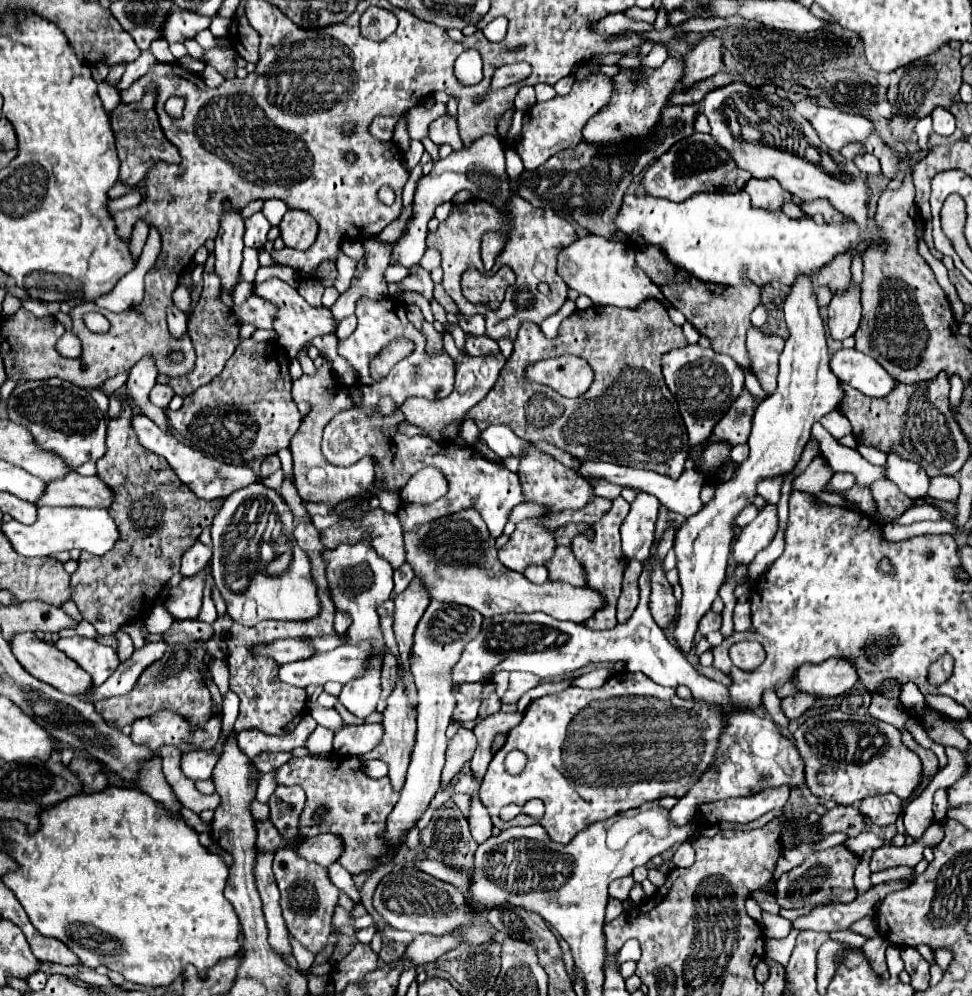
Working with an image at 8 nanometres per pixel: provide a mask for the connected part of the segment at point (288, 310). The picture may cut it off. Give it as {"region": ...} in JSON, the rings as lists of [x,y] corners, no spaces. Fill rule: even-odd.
{"region":[[[271,277],[267,279],[265,283],[261,285],[255,285],[255,295],[261,295],[269,301],[275,301],[275,305],[279,305],[279,315],[275,319],[275,333],[277,333],[277,341],[279,345],[287,351],[289,357],[297,357],[297,353],[303,349],[303,345],[307,341],[311,341],[313,337],[317,335],[327,335],[327,333],[333,333],[335,331],[335,325],[333,325],[333,317],[329,313],[327,307],[321,307],[321,309],[315,309],[311,307],[299,293],[297,289],[289,287],[285,281],[281,281],[279,277]]]}

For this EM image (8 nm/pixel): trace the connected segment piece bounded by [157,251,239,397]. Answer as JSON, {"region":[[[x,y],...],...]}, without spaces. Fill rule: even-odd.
{"region":[[[209,251],[207,263],[205,263],[205,273],[203,273],[203,293],[201,293],[203,301],[199,301],[195,305],[193,313],[189,315],[189,325],[187,325],[189,335],[191,335],[191,341],[193,341],[193,347],[195,347],[195,353],[197,353],[195,369],[193,369],[193,373],[181,377],[181,379],[177,377],[173,381],[169,381],[169,377],[157,377],[159,383],[171,385],[173,391],[177,395],[181,395],[181,397],[187,397],[189,393],[193,393],[201,385],[207,385],[209,381],[213,381],[223,371],[227,359],[235,353],[235,349],[239,345],[239,323],[233,317],[233,311],[229,307],[225,307],[221,301],[217,301],[219,289],[221,289],[221,279],[215,273],[215,257],[213,257],[213,251]]]}

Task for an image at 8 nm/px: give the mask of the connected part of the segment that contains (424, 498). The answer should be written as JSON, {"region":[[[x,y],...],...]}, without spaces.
{"region":[[[423,467],[419,473],[415,473],[407,485],[401,489],[401,499],[405,503],[419,503],[429,505],[441,499],[449,491],[447,479],[437,467]]]}

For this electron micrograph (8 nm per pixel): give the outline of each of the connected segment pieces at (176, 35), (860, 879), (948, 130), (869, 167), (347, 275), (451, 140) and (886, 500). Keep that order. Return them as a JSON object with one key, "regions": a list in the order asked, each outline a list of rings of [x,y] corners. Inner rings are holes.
{"regions":[[[[175,9],[169,11],[163,27],[161,27],[161,37],[167,43],[175,43],[175,41],[185,41],[189,37],[195,37],[197,31],[207,29],[211,23],[209,17],[197,15],[193,11],[183,11],[183,9]]],[[[867,849],[865,853],[863,853],[863,857],[861,857],[861,863],[859,863],[859,867],[857,867],[857,871],[855,871],[855,887],[857,887],[857,893],[859,895],[863,895],[863,893],[867,893],[873,885],[871,885],[871,879],[869,879],[869,875],[871,875],[871,871],[869,871],[869,857],[871,857],[871,849]]],[[[937,105],[931,111],[931,119],[933,119],[933,131],[939,135],[951,135],[955,131],[955,117],[947,107]]],[[[863,155],[863,157],[857,157],[855,159],[855,165],[859,167],[859,171],[867,173],[869,177],[877,177],[881,175],[881,163],[875,155]]],[[[339,249],[339,255],[337,255],[337,271],[339,271],[339,275],[337,275],[337,281],[335,281],[335,289],[337,289],[339,293],[345,293],[345,291],[349,289],[351,277],[353,277],[353,273],[355,273],[355,265],[357,265],[357,261],[349,259],[349,257],[343,253],[343,249]]],[[[441,115],[437,117],[431,125],[429,125],[429,139],[437,145],[451,145],[455,151],[463,149],[461,137],[459,137],[459,129],[457,129],[457,119],[451,115]]],[[[887,479],[875,481],[871,485],[871,495],[873,495],[873,499],[879,507],[879,515],[885,519],[885,523],[899,517],[913,503],[909,497],[905,497],[905,493],[901,493],[897,489],[897,485],[893,485],[893,481],[887,481]]]]}

